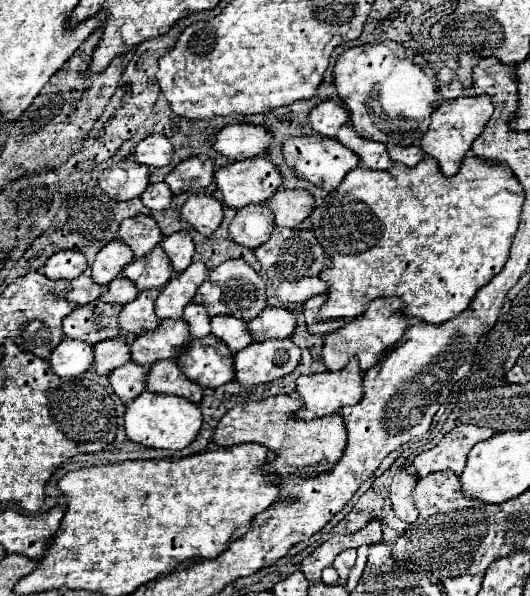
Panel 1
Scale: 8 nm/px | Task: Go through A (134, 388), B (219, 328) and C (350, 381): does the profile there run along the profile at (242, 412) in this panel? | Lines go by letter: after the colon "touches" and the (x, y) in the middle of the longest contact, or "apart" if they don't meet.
A: apart
B: apart
C: touches (303, 407)

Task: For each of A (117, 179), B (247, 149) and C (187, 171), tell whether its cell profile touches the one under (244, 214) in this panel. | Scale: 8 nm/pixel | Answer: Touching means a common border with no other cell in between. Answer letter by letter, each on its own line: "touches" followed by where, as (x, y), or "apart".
A: apart
B: apart
C: apart

